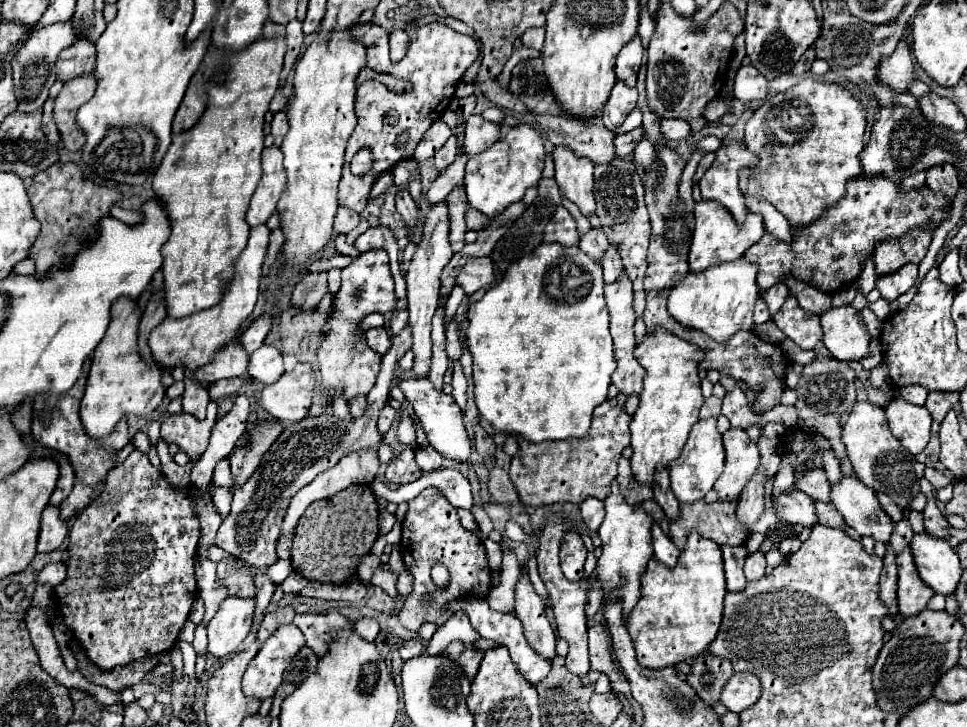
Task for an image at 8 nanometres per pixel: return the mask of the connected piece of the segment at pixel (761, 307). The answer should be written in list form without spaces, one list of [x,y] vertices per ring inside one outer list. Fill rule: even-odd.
[[[760,297],[760,299],[756,301],[756,309],[754,309],[754,323],[756,323],[756,325],[762,325],[762,323],[766,323],[766,321],[770,321],[768,305],[766,305],[764,299]]]

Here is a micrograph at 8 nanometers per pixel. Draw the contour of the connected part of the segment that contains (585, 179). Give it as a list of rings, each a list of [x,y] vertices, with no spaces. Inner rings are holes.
[[[554,147],[552,159],[556,165],[556,183],[574,201],[584,215],[594,213],[594,163],[584,157],[576,157],[570,147]]]

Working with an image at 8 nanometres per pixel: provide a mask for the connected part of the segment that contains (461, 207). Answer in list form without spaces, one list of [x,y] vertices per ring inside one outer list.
[[[464,183],[454,185],[454,189],[446,197],[446,201],[448,201],[448,209],[450,209],[450,245],[452,245],[452,251],[456,253],[466,245],[464,235],[468,231],[468,227],[466,227],[468,199],[466,199],[466,191],[464,191]]]

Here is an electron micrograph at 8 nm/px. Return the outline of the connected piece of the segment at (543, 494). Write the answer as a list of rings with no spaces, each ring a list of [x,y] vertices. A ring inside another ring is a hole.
[[[606,399],[594,411],[588,435],[560,443],[532,443],[518,437],[518,455],[510,463],[510,479],[524,505],[540,507],[552,503],[582,503],[586,497],[606,499],[610,483],[618,473],[618,459],[630,445],[632,415],[616,399]]]

